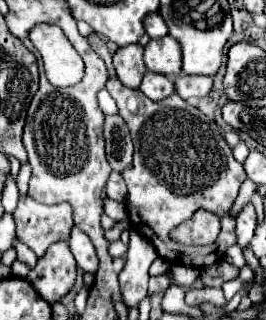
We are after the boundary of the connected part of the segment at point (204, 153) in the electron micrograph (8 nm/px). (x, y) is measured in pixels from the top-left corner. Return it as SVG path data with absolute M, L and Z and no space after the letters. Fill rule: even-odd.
M95 32L87 36L91 48L103 58L109 70L109 94L115 98L119 114L131 130L135 144L133 162L121 172L129 188L127 212L129 222L159 252L161 258L187 266L209 266L223 260L225 250L237 242L235 218L229 214L239 194L241 182L247 178L243 164L233 158L215 120L209 120L199 108L187 104L181 96L171 94L161 102L153 102L139 90L125 88L111 64L111 54L103 38ZM200 208L221 216L221 234L211 246L179 246L169 240L169 232L193 216Z

